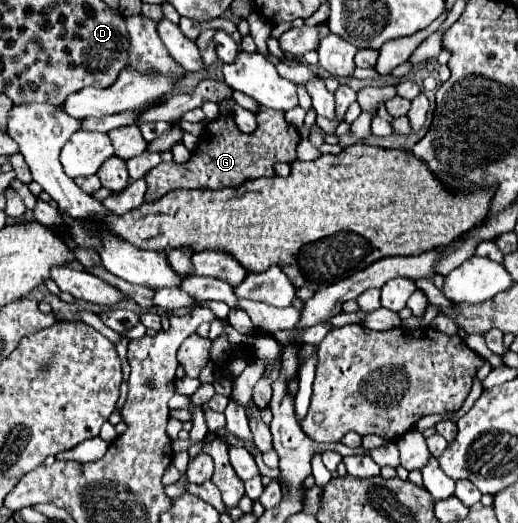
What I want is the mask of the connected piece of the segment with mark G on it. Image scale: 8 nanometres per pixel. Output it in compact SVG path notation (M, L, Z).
M261 108L257 114L259 128L253 134L243 134L233 122L233 116L219 116L205 126L205 132L199 136L197 150L191 154L187 166L177 166L175 162L163 162L155 166L147 176L147 192L145 202L155 202L163 198L167 192L177 188L209 188L221 190L231 186L241 186L247 180L255 178L271 178L275 176L273 166L279 162L291 164L295 160L295 150L299 144L299 132L295 126L287 124L285 112Z

